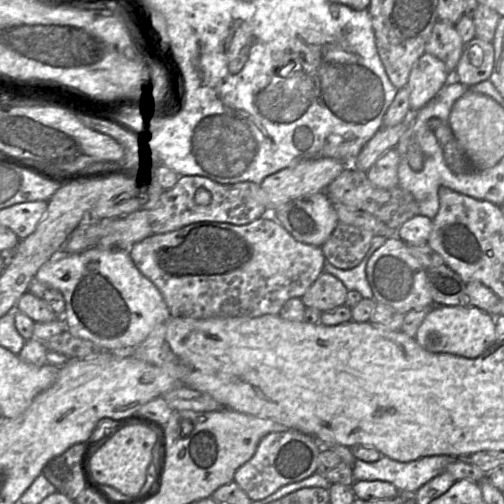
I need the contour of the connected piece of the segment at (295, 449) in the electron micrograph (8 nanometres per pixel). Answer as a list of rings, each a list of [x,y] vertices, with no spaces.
[[[294,429],[271,432],[259,441],[254,455],[236,470],[233,480],[252,501],[262,500],[279,488],[320,471],[319,453],[318,441],[310,435]]]

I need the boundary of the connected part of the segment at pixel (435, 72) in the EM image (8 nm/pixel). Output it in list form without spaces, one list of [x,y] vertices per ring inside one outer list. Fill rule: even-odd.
[[[425,52],[415,61],[406,85],[410,91],[410,109],[418,111],[423,108],[450,79],[451,74],[444,62]]]

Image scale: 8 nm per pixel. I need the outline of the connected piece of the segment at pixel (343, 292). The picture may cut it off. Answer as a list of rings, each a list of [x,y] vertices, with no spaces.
[[[323,272],[301,297],[306,307],[325,312],[346,304],[348,289],[341,280]]]

